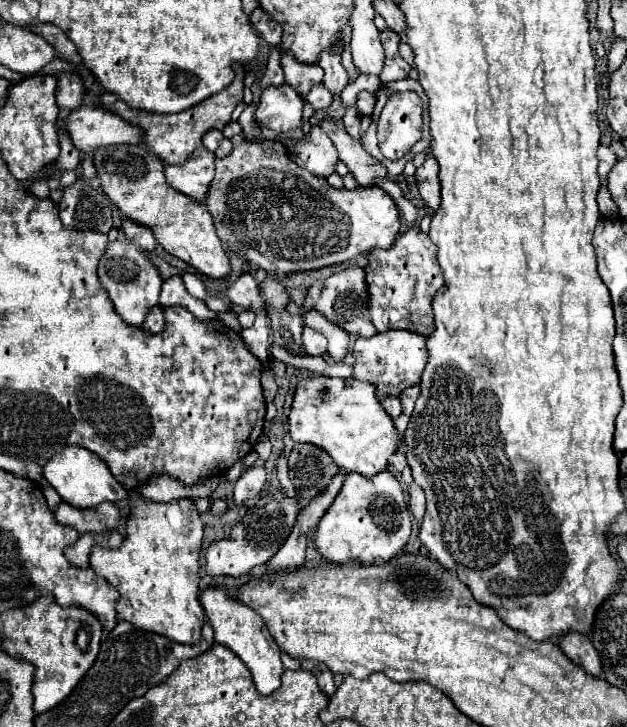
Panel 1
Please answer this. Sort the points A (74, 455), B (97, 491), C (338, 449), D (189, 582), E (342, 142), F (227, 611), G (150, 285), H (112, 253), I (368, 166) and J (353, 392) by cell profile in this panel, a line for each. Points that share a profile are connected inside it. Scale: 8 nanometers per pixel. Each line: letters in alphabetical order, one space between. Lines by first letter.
A B
C J
D
E I
F
G H

